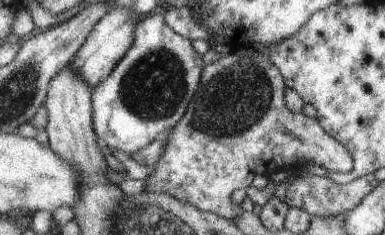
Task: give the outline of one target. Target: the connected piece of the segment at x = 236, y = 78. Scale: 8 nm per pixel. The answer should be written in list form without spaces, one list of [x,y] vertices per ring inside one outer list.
[[[234,49],[226,56],[221,57],[214,63],[207,64],[202,73],[201,83],[198,85],[196,96],[193,97],[192,103],[189,106],[185,115],[178,121],[175,128],[169,131],[166,136],[168,137],[167,145],[165,146],[162,158],[156,163],[153,171],[148,175],[145,180],[145,187],[152,192],[165,192],[171,194],[173,197],[179,198],[181,201],[187,202],[191,205],[197,206],[206,212],[213,212],[224,218],[237,219],[244,211],[242,204],[237,205],[233,203],[233,193],[237,189],[244,189],[253,183],[253,179],[257,175],[273,177],[279,170],[297,170],[302,167],[302,164],[315,164],[324,167],[326,170],[332,172],[347,173],[354,168],[354,159],[352,153],[343,145],[338,142],[333,136],[325,131],[325,128],[320,124],[317,118],[312,118],[304,113],[298,113],[289,109],[286,102],[286,93],[289,89],[288,83],[285,81],[284,73],[273,63],[270,55],[258,53],[255,55],[251,50]]]

